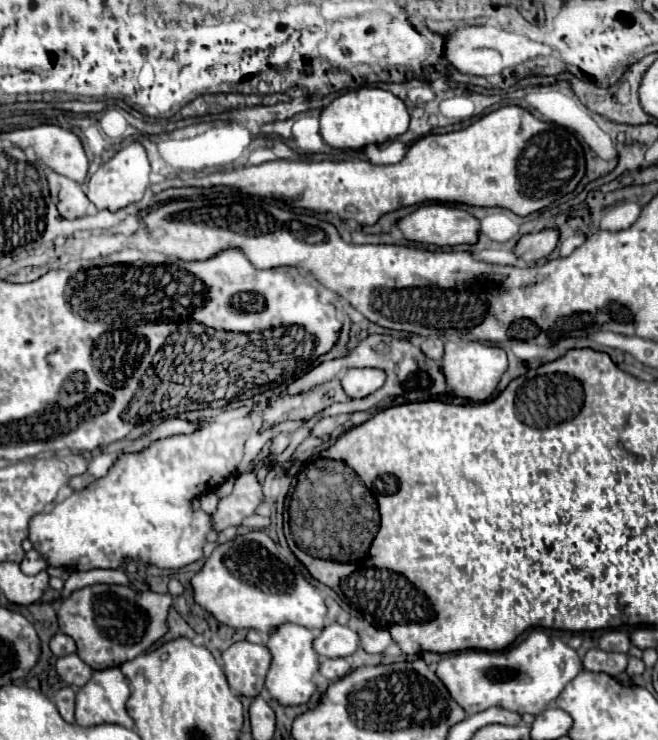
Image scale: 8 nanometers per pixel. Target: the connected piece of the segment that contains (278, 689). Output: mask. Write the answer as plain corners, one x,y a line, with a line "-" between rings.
283,624
277,628
277,632
273,632
269,636
267,648
271,650
273,662
271,662
271,668
265,678
265,688
271,694
271,698
275,702
279,702
281,706
307,704
317,690
313,676
319,672
321,662
319,662
315,648
313,648
313,640
315,640
313,632
303,626
297,626
297,624

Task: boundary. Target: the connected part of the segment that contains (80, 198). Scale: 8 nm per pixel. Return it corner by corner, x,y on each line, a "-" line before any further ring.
51,172
47,176
47,182
49,182
51,200
55,202
59,214
63,218
73,220
73,218
85,216
89,200
87,200
83,188
75,180
71,180
67,176
61,176
57,172

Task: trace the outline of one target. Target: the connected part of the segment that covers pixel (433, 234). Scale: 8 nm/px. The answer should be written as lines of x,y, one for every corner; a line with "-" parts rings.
425,204
425,206
419,206
415,212
407,214
405,218
401,218
397,222
397,228
401,230
403,238
409,242
429,244
429,246
437,246
437,248
449,248
449,246
457,246
457,244
477,242
479,222
465,210
453,208
447,204

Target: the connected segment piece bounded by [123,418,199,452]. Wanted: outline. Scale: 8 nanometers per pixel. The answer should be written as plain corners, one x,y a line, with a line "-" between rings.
165,420
161,422
157,428
153,428
145,438
141,438
139,442
135,442
131,448
123,450
123,452
139,452
143,448
147,448
147,444
151,444
153,440
159,440
159,438
167,438
171,434
189,434
197,428
199,424
197,422
185,422
185,420

